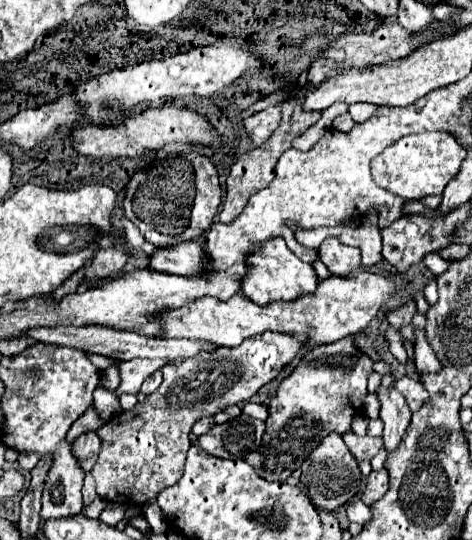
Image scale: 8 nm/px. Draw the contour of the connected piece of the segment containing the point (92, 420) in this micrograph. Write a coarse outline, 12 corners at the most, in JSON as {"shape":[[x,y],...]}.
{"shape":[[95,409],[87,411],[71,425],[65,441],[73,443],[87,431],[97,431],[103,421]]}

